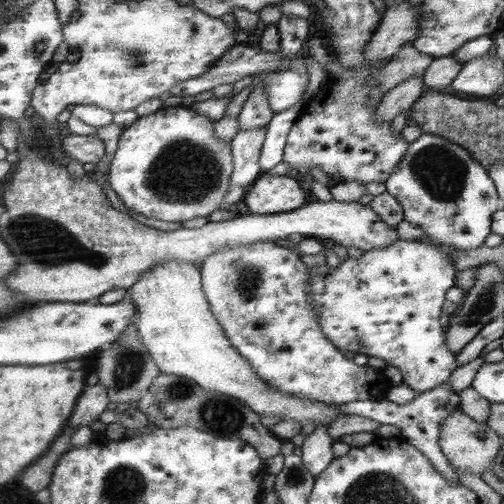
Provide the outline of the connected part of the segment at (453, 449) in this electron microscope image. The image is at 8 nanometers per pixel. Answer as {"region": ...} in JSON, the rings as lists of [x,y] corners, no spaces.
{"region":[[[457,410],[440,425],[440,430],[441,451],[457,472],[468,472],[480,477],[484,470],[493,470],[494,461],[502,446],[502,438],[486,424],[478,423],[470,419],[469,415]]]}

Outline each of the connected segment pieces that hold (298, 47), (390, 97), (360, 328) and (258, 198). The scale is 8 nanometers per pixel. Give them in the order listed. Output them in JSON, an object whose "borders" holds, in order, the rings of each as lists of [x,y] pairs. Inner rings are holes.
{"borders":[[[[284,15],[276,23],[280,37],[281,53],[285,60],[295,58],[297,54],[306,49],[307,40],[310,37],[310,24],[307,19],[294,15]]],[[[423,75],[409,78],[401,82],[398,86],[389,90],[377,106],[375,122],[391,122],[399,114],[410,110],[411,106],[421,97],[426,90]]],[[[398,239],[392,245],[364,251],[358,258],[348,257],[334,268],[322,264],[310,267],[309,300],[317,314],[321,331],[342,354],[354,352],[385,360],[388,366],[396,366],[417,395],[441,385],[457,368],[457,354],[445,343],[445,329],[440,325],[442,306],[446,292],[456,286],[457,271],[445,252],[456,248],[445,244],[422,244]]],[[[262,174],[244,193],[244,204],[252,214],[281,214],[302,208],[306,194],[289,176]]]]}

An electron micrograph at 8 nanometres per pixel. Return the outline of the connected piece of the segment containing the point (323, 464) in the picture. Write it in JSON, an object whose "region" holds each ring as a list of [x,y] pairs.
{"region":[[[320,425],[310,433],[301,446],[304,466],[317,477],[324,472],[328,465],[335,459],[332,453],[332,444],[336,441],[328,435],[328,427]]]}

